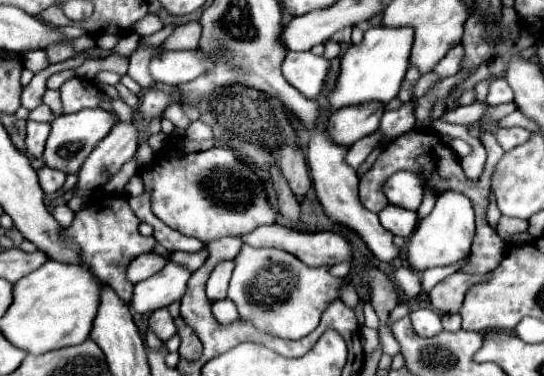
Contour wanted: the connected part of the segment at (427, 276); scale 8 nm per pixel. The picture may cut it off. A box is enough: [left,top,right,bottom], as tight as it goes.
[421,257,468,295]

